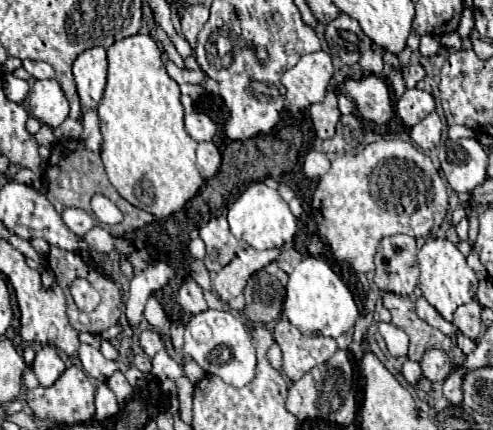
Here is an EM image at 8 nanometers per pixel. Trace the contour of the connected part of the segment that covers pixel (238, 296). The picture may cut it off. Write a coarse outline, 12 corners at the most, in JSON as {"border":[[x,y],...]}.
{"border":[[246,247],[218,271],[216,293],[236,311],[254,271],[276,261],[282,247]]}

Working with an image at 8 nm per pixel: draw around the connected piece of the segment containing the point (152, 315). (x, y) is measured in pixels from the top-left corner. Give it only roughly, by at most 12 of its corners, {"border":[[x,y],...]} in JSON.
{"border":[[156,297],[148,299],[144,317],[160,335],[164,349],[180,367],[182,355],[174,351],[170,321]]}

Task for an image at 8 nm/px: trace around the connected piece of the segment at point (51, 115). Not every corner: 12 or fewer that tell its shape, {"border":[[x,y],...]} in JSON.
{"border":[[56,79],[36,81],[28,107],[38,121],[60,125],[70,111]]}

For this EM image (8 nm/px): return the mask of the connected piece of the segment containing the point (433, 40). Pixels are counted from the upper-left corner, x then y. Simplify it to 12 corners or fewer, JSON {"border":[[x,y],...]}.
{"border":[[422,35],[420,53],[434,55],[442,47],[438,35]]}

